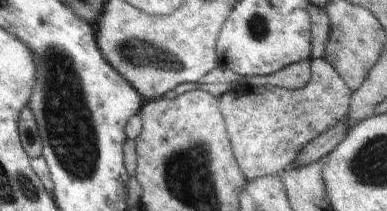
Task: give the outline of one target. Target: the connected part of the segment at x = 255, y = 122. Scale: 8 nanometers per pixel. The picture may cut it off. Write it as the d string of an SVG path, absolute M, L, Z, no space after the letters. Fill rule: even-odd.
M323 57L311 59L311 70L311 80L302 89L241 85L218 99L235 158L248 181L279 176L293 166L304 146L339 121L345 121L352 90Z

